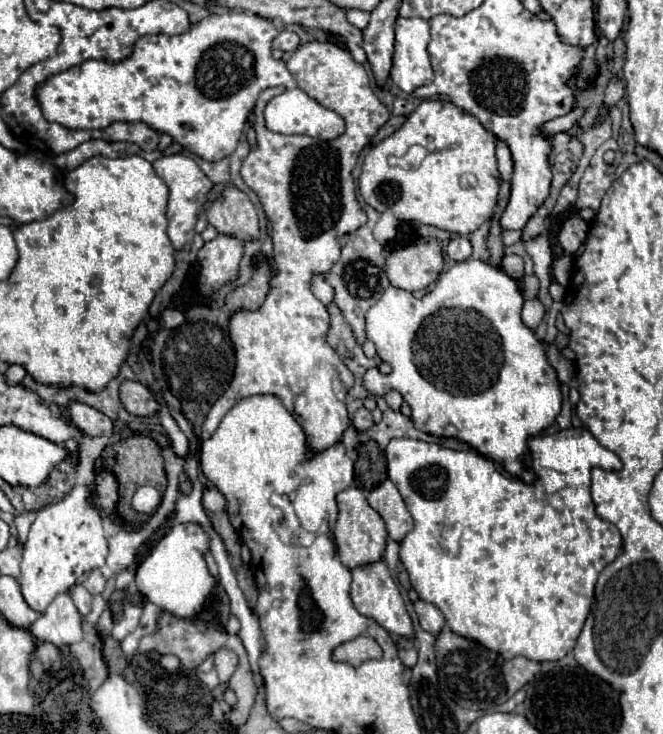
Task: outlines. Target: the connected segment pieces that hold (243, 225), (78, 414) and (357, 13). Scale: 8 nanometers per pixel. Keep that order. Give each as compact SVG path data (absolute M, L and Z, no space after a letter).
M226 186L216 200L206 208L208 222L220 234L232 234L240 240L258 238L258 216L246 196L236 186Z
M72 400L68 406L68 416L72 424L76 424L88 436L112 436L112 420L84 402Z
M346 10L346 18L348 22L352 22L356 28L366 28L368 24L368 18L370 18L370 12L364 12L364 10Z

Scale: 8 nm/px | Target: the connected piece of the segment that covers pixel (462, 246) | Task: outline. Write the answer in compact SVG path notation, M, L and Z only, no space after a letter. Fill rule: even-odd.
M458 236L458 238L452 238L448 248L446 248L446 254L456 260L456 262L462 262L462 260L468 260L470 254L472 254L472 244L466 236Z

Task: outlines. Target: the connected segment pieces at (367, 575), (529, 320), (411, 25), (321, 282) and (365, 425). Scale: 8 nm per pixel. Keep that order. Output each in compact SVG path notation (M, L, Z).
M384 560L372 562L372 564L364 564L364 566L356 566L352 568L352 590L350 590L352 602L356 606L356 610L368 618L374 618L380 626L384 626L388 632L396 634L396 636L404 636L404 638L412 638L414 630L412 630L412 620L404 608L402 596L386 568Z
M532 298L532 300L526 300L524 302L524 308L522 308L522 318L524 318L524 324L530 326L532 330L542 322L542 316L544 316L544 304L538 300L538 298Z
M398 18L396 20L396 44L394 44L394 58L392 58L392 70L390 78L392 82L404 90L412 92L418 86L430 84L434 78L432 66L430 66L430 56L428 56L428 42L430 42L430 26L422 18Z
M314 278L312 280L312 292L318 296L318 300L324 304L324 306L330 306L334 304L334 290L332 286L324 280L324 278Z
M360 408L354 418L352 418L352 424L356 426L358 432L366 432L374 422L372 422L372 414L366 410L366 408Z

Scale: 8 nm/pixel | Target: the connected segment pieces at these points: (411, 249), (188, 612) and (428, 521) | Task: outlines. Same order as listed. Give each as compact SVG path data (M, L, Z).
M422 238L406 248L392 250L386 256L386 274L390 284L408 292L416 292L432 284L442 272L442 266L442 242L438 238L430 238L428 242Z
M176 524L160 540L160 556L156 562L150 558L136 570L138 590L160 610L178 618L198 618L208 602L208 596L216 584L210 574L204 554L210 550L210 536L200 524Z
M566 428L552 436L530 436L528 450L530 450L530 458L532 458L530 470L536 476L534 482L524 482L520 478L508 478L506 474L496 470L494 462L488 456L476 452L474 448L452 450L452 448L444 448L434 442L422 442L422 440L412 440L412 438L394 438L386 446L386 462L388 462L388 478L400 490L400 494L414 518L414 528L400 542L400 560L406 566L412 588L418 592L418 596L426 602L432 602L434 606L438 606L442 610L442 614L446 618L446 626L452 632L472 638L472 640L480 642L482 646L488 646L490 650L500 652L504 658L524 656L528 660L546 662L546 660L560 660L574 648L576 638L578 638L578 634L584 626L584 620L590 612L590 606L592 606L594 584L598 580L598 574L610 562L614 562L618 558L618 554L622 554L620 530L614 524L598 518L598 514L594 512L594 502L590 498L592 468L618 472L618 470L622 470L622 462L614 452L604 448L586 428Z

